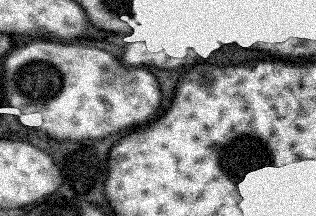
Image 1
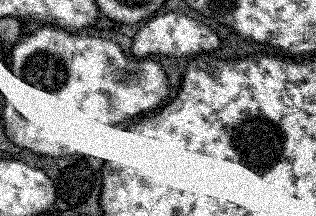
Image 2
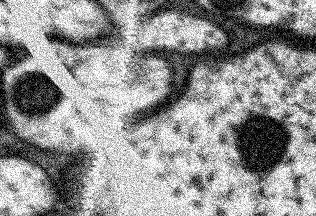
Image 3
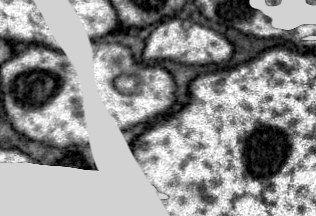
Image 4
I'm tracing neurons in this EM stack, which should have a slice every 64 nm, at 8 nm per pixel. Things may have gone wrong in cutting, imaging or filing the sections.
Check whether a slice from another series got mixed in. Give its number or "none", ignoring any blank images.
none

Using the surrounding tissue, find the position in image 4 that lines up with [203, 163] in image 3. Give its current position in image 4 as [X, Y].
[209, 172]

